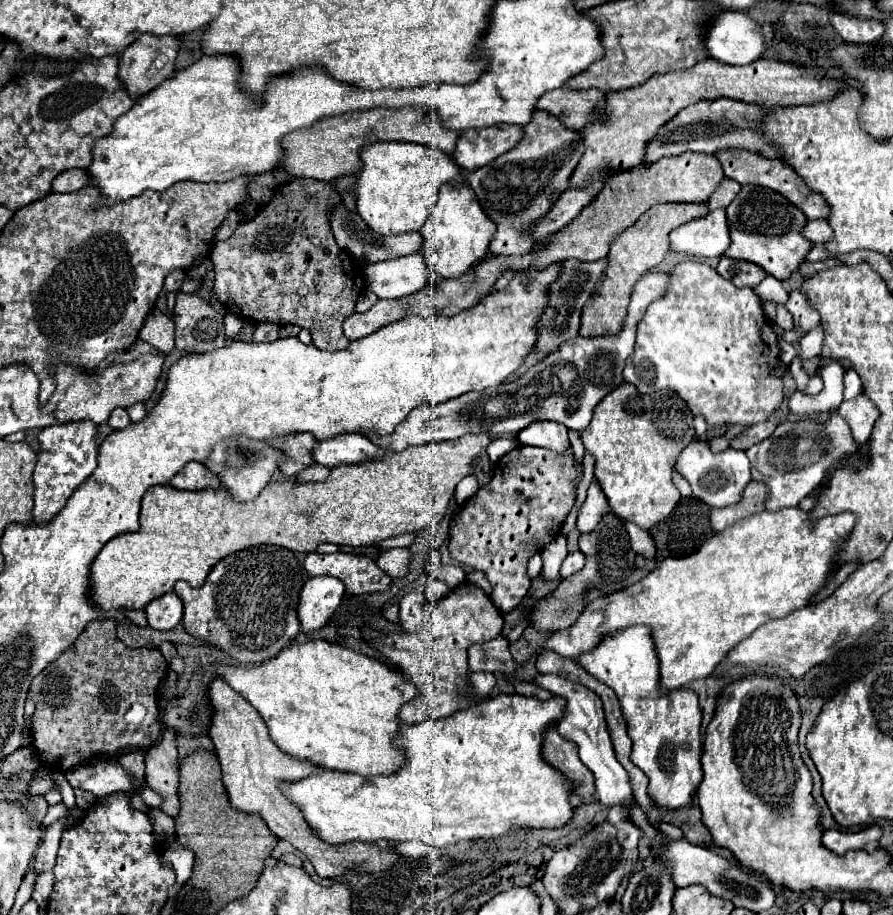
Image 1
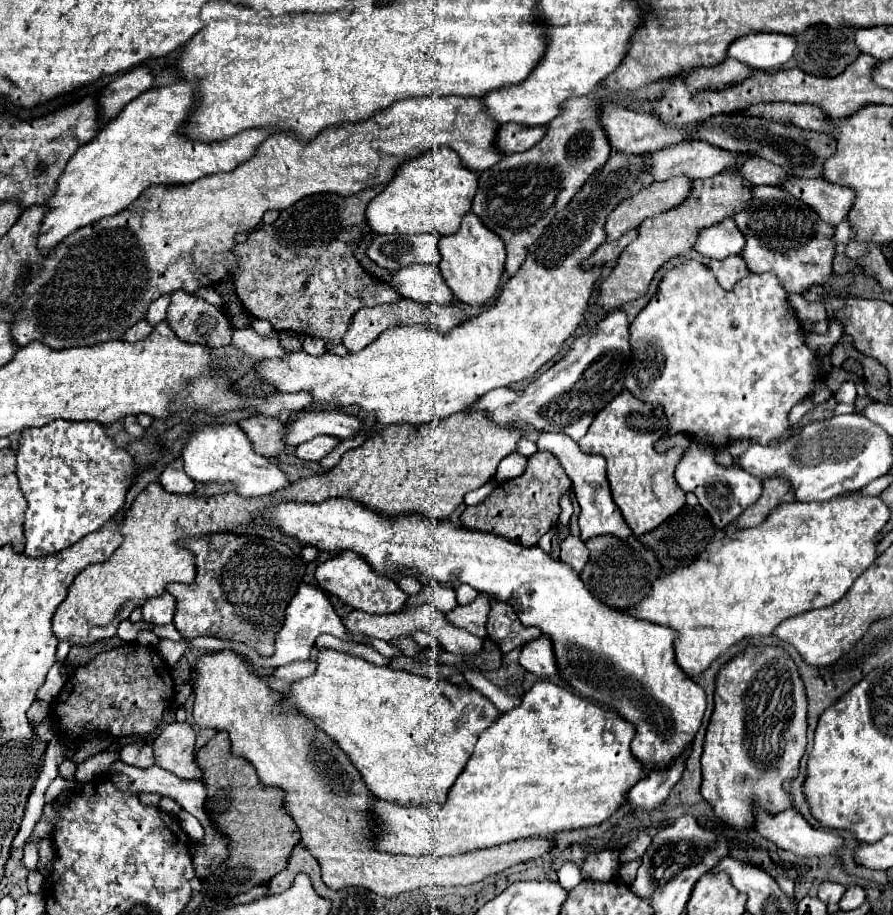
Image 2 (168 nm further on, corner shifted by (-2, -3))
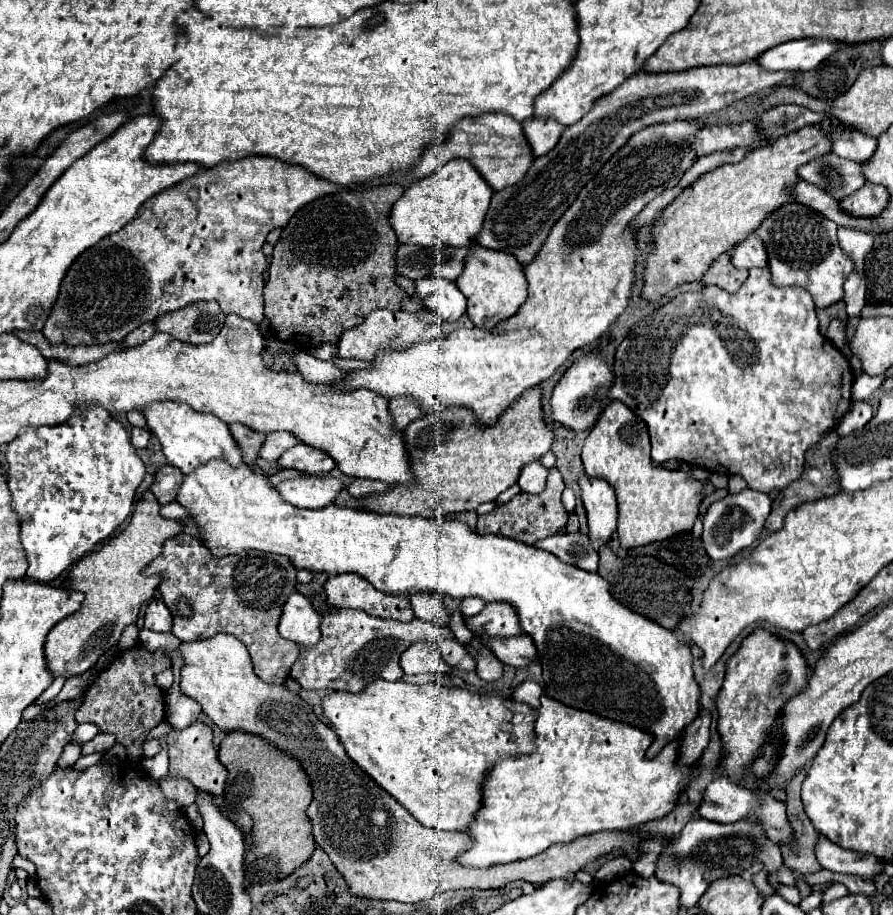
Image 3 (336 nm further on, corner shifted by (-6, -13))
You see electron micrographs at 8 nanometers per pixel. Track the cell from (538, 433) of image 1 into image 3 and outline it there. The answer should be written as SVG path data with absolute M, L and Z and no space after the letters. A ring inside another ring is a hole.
M585 473L581 475L581 497L587 509L589 519L589 539L591 547L599 551L603 543L611 539L617 529L617 501L615 491L603 479L589 479Z

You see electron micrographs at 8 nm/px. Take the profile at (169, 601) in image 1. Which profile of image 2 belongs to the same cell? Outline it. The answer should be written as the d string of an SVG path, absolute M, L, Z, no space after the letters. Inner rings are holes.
M163 593L159 597L151 597L143 605L143 619L151 625L173 623L173 613L175 613L175 597L169 593Z

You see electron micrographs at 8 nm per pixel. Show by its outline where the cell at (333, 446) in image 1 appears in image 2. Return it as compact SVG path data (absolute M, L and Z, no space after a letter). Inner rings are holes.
M317 435L315 439L297 445L295 455L297 455L299 459L303 459L303 461L319 461L319 459L323 459L325 455L329 455L329 453L335 449L335 443L337 443L337 441L339 441L339 439L335 439L335 437Z

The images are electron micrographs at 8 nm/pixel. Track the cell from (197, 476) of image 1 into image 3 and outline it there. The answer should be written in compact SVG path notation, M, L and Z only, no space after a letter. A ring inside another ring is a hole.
M165 465L155 473L155 481L151 485L151 491L155 495L155 499L165 505L175 501L175 493L179 489L183 481L183 473L179 469L175 469L173 465Z

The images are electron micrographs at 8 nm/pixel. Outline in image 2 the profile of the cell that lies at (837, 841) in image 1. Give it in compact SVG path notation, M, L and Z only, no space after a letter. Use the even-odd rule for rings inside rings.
M795 809L783 811L783 815L757 815L755 829L777 847L801 857L839 855L843 851L839 835L811 827Z

